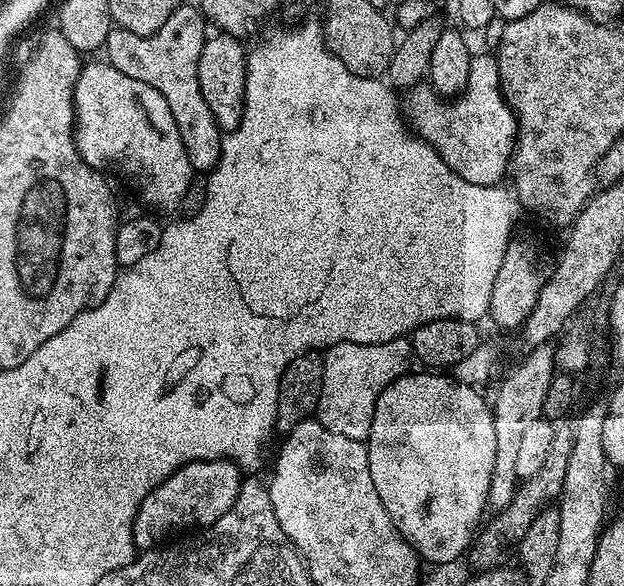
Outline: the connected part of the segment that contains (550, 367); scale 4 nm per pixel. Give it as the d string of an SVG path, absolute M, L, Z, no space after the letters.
M553 346L533 348L527 355L530 356L499 385L498 396L492 399L496 429L496 465L492 469L492 481L488 485L486 502L489 510L494 513L503 511L518 492L520 480L516 473L516 460L518 460L524 432L532 425L532 421L543 418L544 396L548 394L550 382L556 374Z

